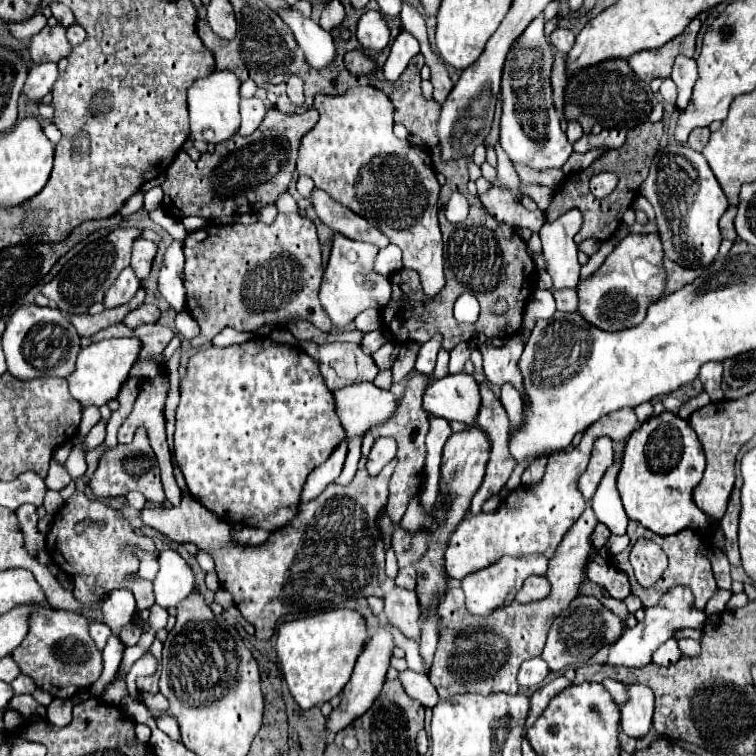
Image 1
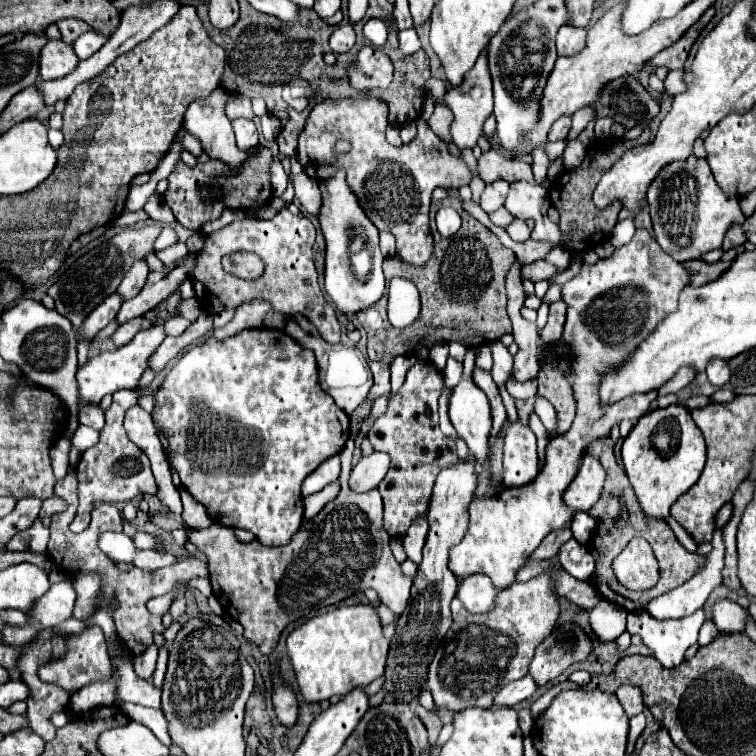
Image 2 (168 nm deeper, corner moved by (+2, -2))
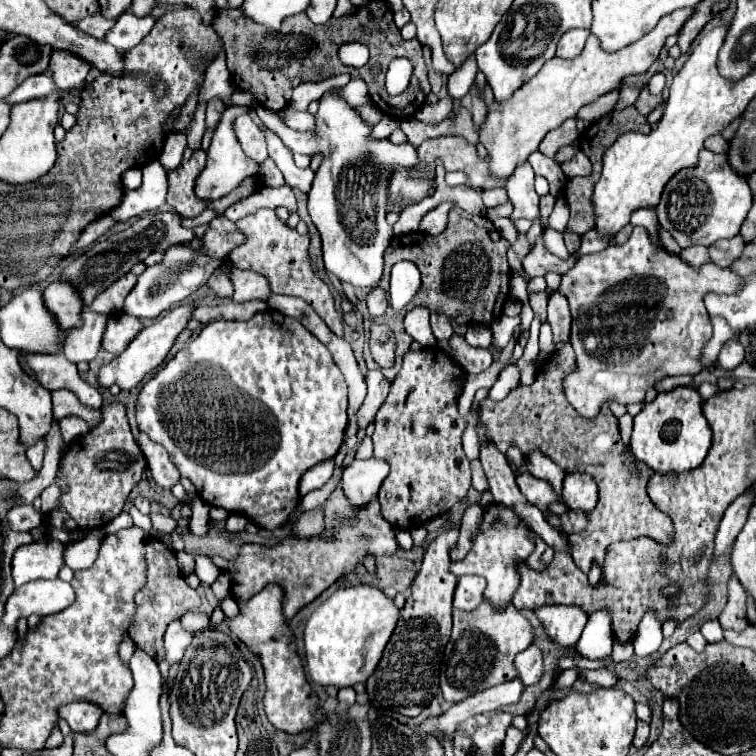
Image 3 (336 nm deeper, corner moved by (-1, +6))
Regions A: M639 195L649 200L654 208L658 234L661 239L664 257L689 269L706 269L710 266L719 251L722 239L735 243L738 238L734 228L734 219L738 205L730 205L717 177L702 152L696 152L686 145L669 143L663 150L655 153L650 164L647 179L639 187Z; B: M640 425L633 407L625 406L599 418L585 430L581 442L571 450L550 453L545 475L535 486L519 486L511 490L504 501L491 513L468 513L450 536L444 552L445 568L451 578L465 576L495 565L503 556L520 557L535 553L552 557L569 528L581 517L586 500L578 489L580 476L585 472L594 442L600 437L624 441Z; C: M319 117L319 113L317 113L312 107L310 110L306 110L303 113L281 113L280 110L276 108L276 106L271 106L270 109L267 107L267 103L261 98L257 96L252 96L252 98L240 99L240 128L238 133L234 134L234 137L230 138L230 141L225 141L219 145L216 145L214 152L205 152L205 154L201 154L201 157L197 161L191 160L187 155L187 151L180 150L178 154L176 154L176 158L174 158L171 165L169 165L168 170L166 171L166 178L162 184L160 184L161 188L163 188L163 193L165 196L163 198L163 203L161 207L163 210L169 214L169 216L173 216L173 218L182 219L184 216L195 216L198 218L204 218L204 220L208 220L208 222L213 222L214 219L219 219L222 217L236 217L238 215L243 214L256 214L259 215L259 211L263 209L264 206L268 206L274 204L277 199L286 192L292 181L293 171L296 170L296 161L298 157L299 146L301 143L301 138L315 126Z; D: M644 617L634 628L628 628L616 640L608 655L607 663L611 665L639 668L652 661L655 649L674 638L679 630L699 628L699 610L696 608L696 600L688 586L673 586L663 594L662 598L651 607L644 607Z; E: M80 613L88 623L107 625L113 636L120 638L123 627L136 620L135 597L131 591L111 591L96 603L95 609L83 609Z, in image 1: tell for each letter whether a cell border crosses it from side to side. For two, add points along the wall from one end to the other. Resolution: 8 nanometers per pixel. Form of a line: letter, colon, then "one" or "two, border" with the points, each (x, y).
A: two, border (729, 204), (718, 222), (722, 238)
B: one
C: two, border (268, 109), (253, 133), (248, 135), (237, 133)
D: one
E: one

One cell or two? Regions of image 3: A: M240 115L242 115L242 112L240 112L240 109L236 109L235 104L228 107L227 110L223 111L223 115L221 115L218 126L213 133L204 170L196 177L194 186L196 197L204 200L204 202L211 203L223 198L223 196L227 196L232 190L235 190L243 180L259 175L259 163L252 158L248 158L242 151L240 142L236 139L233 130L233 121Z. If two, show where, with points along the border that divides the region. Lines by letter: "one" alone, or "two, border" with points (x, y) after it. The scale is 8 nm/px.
A: one

